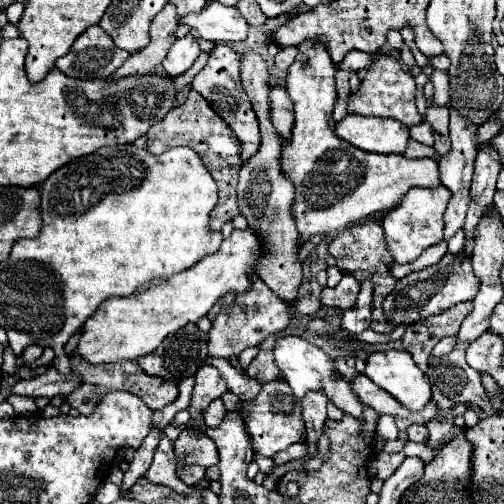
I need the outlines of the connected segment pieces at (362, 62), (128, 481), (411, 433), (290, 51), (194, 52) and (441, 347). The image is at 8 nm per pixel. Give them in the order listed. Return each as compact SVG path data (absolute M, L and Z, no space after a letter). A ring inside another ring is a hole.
M359 50L349 52L349 54L343 58L343 62L339 64L341 70L355 70L355 72L361 70L361 68L369 70L371 66L373 66L373 56L365 54L365 52L359 52Z
M151 430L149 436L145 438L145 442L141 444L141 448L137 448L133 460L129 462L129 470L127 470L125 476L123 476L121 494L127 492L127 490L147 472L147 468L149 468L149 464L151 464L151 460L153 460L155 448L157 448L157 444L159 444L159 436L161 436L159 430Z
M413 424L413 426L409 426L407 428L407 436L409 436L409 440L413 440L413 442L427 442L427 438L429 438L429 432L427 432L427 426L421 426L421 424Z
M287 46L287 48L281 48L277 54L275 54L275 66L279 68L279 70L287 70L291 64L293 64L293 60L295 60L295 56L297 56L297 48L295 46Z
M187 34L187 36L175 40L167 58L163 60L163 68L169 76L185 74L193 66L193 62L197 60L199 54L201 54L201 48L197 44L197 38L193 34Z
M453 336L453 338L443 338L443 340L433 348L433 356L441 358L441 356L449 354L449 352L455 348L455 344L457 344L457 338L455 338L455 336Z

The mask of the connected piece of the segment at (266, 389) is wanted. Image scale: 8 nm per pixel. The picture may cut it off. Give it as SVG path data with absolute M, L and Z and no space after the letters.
M273 380L263 384L261 392L253 400L243 402L243 410L241 410L249 434L253 436L255 448L263 456L273 456L285 450L287 446L305 440L305 422L301 412L303 412L301 400L293 394L293 390L289 390L289 384L283 380Z

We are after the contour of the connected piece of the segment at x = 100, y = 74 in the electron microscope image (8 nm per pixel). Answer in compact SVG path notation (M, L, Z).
M89 26L71 46L71 50L57 60L57 68L71 76L71 78L109 78L117 72L117 68L123 66L123 62L129 58L129 52L117 48L113 40L101 30L101 26Z

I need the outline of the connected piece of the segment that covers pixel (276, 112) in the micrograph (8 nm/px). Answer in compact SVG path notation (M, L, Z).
M271 88L271 122L277 130L277 134L281 134L285 138L285 144L291 142L291 130L293 130L293 102L287 94L285 88Z

